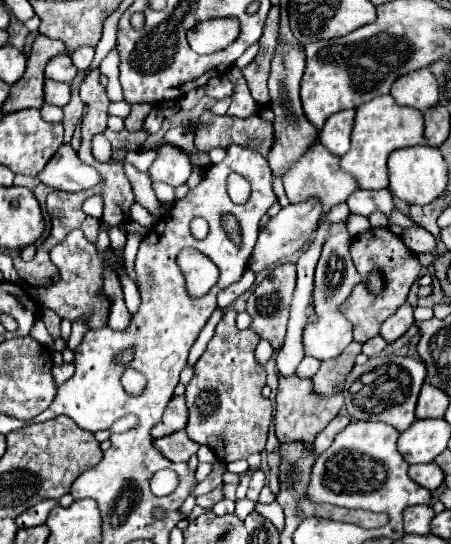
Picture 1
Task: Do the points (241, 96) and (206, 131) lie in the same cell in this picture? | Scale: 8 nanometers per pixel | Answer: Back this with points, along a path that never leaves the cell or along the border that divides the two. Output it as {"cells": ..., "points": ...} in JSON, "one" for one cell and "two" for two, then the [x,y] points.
{"cells":"two","points":[[226,115],[238,116],[239,118],[248,118],[249,116],[255,115],[256,113],[260,113]]}

